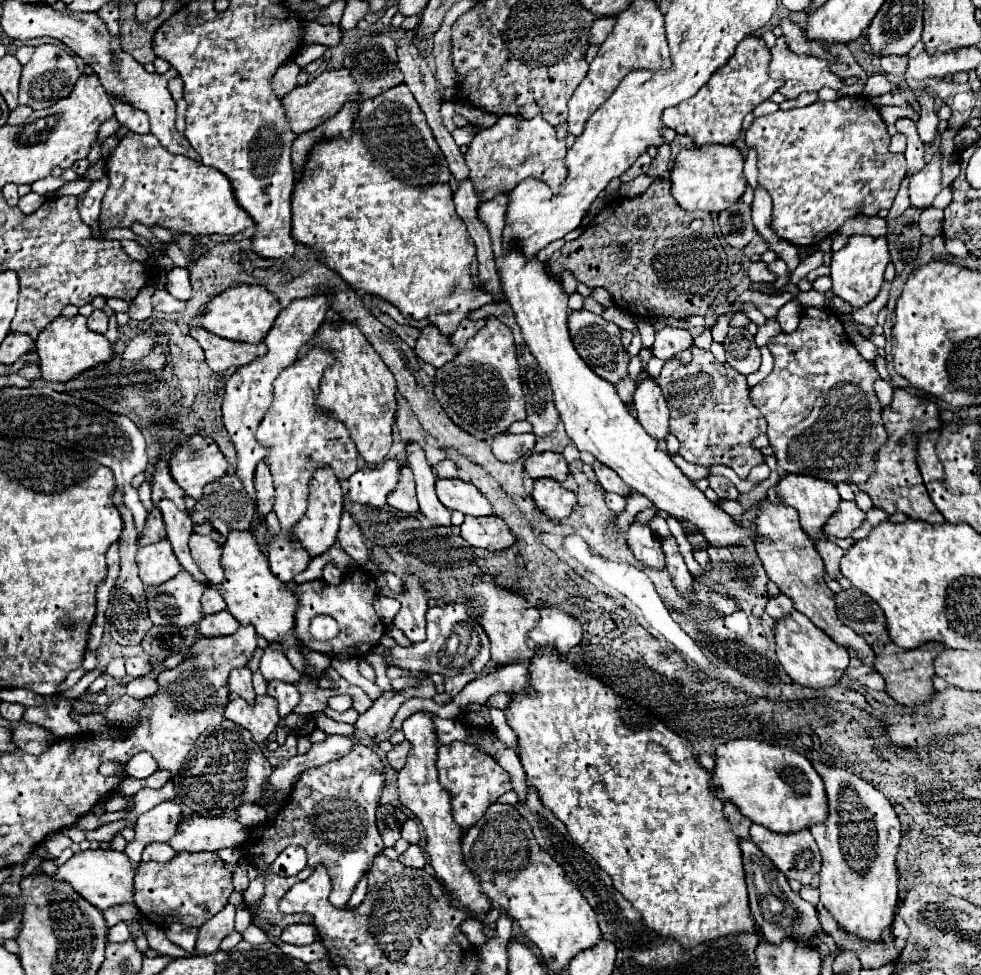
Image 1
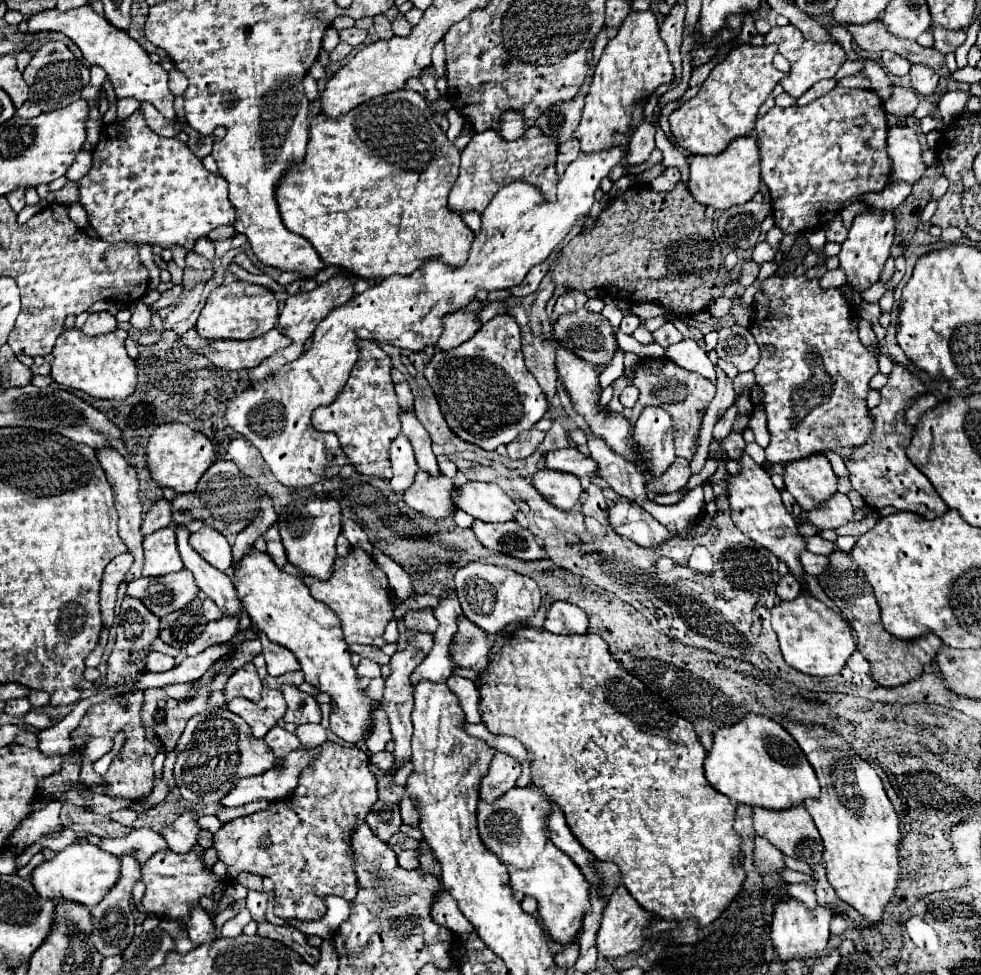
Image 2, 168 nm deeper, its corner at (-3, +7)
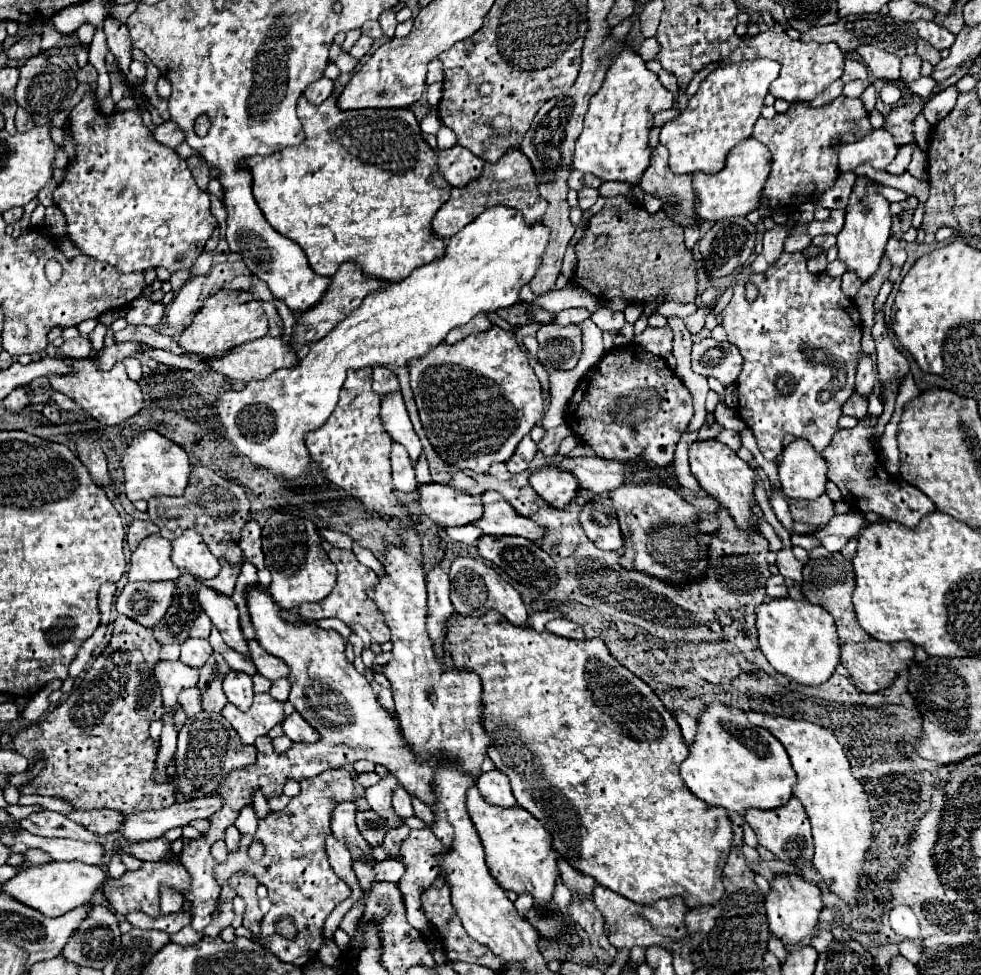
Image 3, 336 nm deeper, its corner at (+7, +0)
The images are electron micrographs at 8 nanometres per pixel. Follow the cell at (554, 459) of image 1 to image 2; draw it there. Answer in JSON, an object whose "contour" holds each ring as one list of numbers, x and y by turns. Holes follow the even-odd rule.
{"contour":[[573,446,545,452,543,460,545,460,545,468,559,470,559,472,569,472,569,474,573,474,577,478,593,476,595,470,597,470,595,460,589,458,589,456,585,456,583,452,579,452]]}

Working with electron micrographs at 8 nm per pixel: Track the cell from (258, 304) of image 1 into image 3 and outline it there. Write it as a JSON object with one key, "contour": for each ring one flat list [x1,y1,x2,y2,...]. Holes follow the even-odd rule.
{"contour":[[221,289,217,295,205,299,199,313,193,317,191,325,181,333,179,345,191,353,205,353,207,357,223,357,233,347,239,347,247,341,267,335,267,317,263,307,253,297,243,295,241,291]]}

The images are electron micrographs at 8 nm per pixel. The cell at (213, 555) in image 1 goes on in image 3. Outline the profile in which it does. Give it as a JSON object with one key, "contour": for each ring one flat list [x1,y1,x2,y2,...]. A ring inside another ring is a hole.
{"contour":[[193,529,185,531,173,541,171,561,179,569,195,575,197,579,213,579,221,569,219,559,213,557,209,547,203,543,201,535]]}

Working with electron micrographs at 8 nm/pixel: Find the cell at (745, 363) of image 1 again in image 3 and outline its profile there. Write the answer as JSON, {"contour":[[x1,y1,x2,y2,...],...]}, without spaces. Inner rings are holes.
{"contour":[[707,337,693,345,691,369,703,377,715,377,723,387,727,387,737,381,737,373,741,371,741,355,735,345,729,345,727,341,719,343]]}

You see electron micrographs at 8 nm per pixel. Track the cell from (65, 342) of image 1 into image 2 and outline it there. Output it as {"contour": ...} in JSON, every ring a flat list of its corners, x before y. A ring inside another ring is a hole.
{"contour":[[63,328,63,332,57,336,55,348,53,348,53,364,51,364,51,378,57,384,83,390,95,398,127,398,133,394,137,386,137,374,135,374,135,362,129,358,123,334,111,332,111,334,99,334,99,336,87,336,81,332,81,328]]}

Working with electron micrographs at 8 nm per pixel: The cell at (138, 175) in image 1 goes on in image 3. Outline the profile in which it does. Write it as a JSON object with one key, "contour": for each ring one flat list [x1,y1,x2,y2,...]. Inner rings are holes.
{"contour":[[95,93,83,97,75,109,71,111,69,115,69,133,75,141,75,157,69,161,67,165,67,171,65,171,65,179,57,185,57,189,53,191,53,201,55,205,63,211,65,219,67,219,67,235,69,239,73,241,75,247,81,249,81,253,93,257,93,259,99,259,99,261,107,261,109,265,113,265,119,273,135,273,135,271,147,271,147,269,157,269,157,267,165,267,169,273,175,273,175,271,189,271,197,257,203,253,205,249,205,243,207,239,211,237,211,233,215,231,217,227,217,221,209,209,209,195,205,191,201,191,191,175,191,171,187,169,187,163,185,159,181,159,173,149,157,143,153,139,153,135,149,133,149,129,143,125,143,119,141,115,137,113,137,109,131,109,131,111,117,111,117,113,111,113,111,115,105,115,97,109,97,101,95,101]]}

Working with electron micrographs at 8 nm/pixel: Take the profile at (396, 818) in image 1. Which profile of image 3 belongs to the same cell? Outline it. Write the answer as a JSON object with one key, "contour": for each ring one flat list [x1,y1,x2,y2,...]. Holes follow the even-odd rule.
{"contour":[[357,811,357,827,371,847,381,845,387,833,385,825,381,825,381,817,377,817,373,811]]}

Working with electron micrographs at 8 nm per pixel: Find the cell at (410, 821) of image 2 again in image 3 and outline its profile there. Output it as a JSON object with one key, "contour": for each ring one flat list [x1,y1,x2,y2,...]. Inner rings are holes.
{"contour":[[397,785,395,789,393,789,393,809,403,817,403,819,407,819,407,817,413,817,413,807,411,807,411,795,401,787,401,785]]}

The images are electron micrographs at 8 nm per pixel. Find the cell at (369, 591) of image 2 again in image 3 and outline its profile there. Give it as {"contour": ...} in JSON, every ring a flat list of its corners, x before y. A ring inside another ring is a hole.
{"contour":[[331,549,329,551,329,559,335,563,335,567,337,567,337,583,335,583,335,587,333,587,333,591,329,593,329,597,325,597,325,601,321,601,321,603,305,603,305,605,301,605,299,607,299,615,303,615,305,619,311,619,311,621,315,621,315,619,325,619,325,617,337,617,337,619,341,619,343,623,361,623,361,625,365,625,367,629,369,629,369,633,371,633,371,637,373,637,373,641,375,643,385,643,385,641,389,641,391,637,389,637,389,627,387,627,387,621,385,621,385,617,383,617,383,613,377,609,377,605,367,597,367,593,365,593,365,589,371,585,371,583,377,583,379,579,377,579,377,575,369,569,369,567,365,567,365,565,361,565,359,561,357,561,357,557,353,555,353,551,351,549]]}

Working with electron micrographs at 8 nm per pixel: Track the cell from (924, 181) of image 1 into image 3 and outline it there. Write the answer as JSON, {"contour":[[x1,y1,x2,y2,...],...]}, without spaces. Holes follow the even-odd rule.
{"contour":[[873,129,863,139,843,145,839,151,839,171,853,171,857,165,869,163,875,169,885,169,897,155,893,137,885,129]]}

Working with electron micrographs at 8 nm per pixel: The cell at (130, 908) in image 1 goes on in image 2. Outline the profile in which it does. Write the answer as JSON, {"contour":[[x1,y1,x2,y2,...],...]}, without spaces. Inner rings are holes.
{"contour":[[129,852,121,856,121,878,113,886,113,890,103,898,97,906,91,908,91,914,95,918,95,932,93,932,93,944,103,956,115,956,121,954,129,942,133,940,133,928,135,928,135,918,133,918,133,908,131,908,131,892,137,880,141,878,141,864,139,860]]}

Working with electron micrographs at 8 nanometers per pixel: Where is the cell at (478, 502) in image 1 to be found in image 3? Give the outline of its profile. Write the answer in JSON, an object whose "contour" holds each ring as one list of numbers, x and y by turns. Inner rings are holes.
{"contour":[[487,491,481,495,481,499,485,501,485,517,481,517,481,521,475,521,475,525,483,529,485,535,517,535,529,541,543,539,545,527,519,515,513,505,507,503,505,497,497,491]]}

